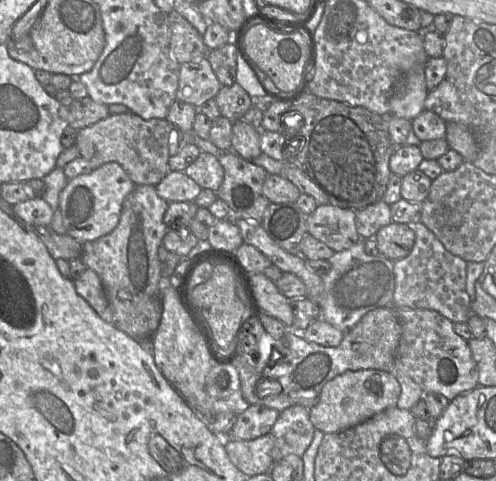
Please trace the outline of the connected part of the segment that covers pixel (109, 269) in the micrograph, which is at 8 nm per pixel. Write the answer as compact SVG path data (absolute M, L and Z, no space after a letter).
M136 185L125 198L118 225L110 233L82 246L81 260L100 277L113 316L113 325L136 340L149 340L157 331L162 316L162 295L159 280L158 248L169 227L164 222L168 202L161 198L153 185Z

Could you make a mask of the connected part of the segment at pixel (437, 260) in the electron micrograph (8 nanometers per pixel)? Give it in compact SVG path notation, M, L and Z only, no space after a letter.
M421 221L410 225L415 232L415 242L408 256L394 260L393 305L435 310L453 323L467 323L472 315L470 298L466 291L467 262L450 253Z

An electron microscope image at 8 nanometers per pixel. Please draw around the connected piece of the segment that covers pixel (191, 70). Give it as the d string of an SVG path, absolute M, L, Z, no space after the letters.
M207 57L180 64L176 93L178 100L198 108L215 98L221 87Z

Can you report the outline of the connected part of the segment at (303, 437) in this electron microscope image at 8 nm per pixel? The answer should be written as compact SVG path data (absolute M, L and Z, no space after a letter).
M293 405L279 412L270 431L274 437L273 462L291 454L301 457L310 445L314 431L306 407Z

